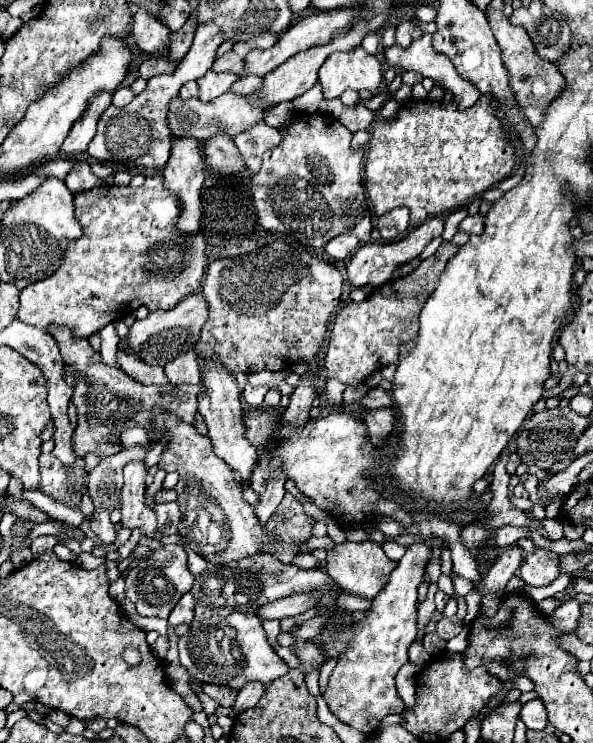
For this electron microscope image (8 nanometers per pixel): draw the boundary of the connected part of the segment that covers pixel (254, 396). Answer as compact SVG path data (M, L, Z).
M246 385L242 392L244 400L253 407L259 407L263 402L264 397L268 391L268 386L256 386Z

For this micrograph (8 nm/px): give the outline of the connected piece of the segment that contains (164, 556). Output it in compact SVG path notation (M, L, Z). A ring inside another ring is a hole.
M164 545L164 549L154 551L148 559L138 559L126 577L126 597L136 605L138 613L146 617L168 619L170 611L178 599L192 589L194 575L186 565L186 551L180 545Z

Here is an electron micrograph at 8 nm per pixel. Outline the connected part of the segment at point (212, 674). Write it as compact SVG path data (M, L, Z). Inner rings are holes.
M230 613L226 617L212 615L200 623L194 623L186 635L178 641L180 665L200 683L226 685L240 691L250 681L260 681L268 687L272 681L288 673L288 665L274 653L266 633L262 631L260 619L256 613Z

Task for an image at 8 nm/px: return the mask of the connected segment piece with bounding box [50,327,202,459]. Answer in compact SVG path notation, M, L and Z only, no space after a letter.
M50 327L50 335L56 339L60 353L64 357L64 363L74 369L74 375L84 373L84 377L78 379L78 383L74 385L74 395L72 395L72 403L76 407L76 415L78 415L78 427L74 431L74 455L76 457L86 457L88 453L94 453L96 457L104 459L108 455L114 455L118 451L122 451L122 441L120 441L120 433L130 429L130 427L142 427L148 433L148 441L154 443L156 439L160 439L158 429L152 427L152 409L158 407L166 413L174 413L174 417L178 417L180 421L194 425L196 415L198 415L198 395L202 393L202 385L180 385L180 387L164 387L160 389L158 385L142 385L138 381L134 381L132 377L128 377L124 371L120 371L118 367L108 367L104 365L100 359L100 355L96 351L92 351L88 339L78 339L68 327Z

